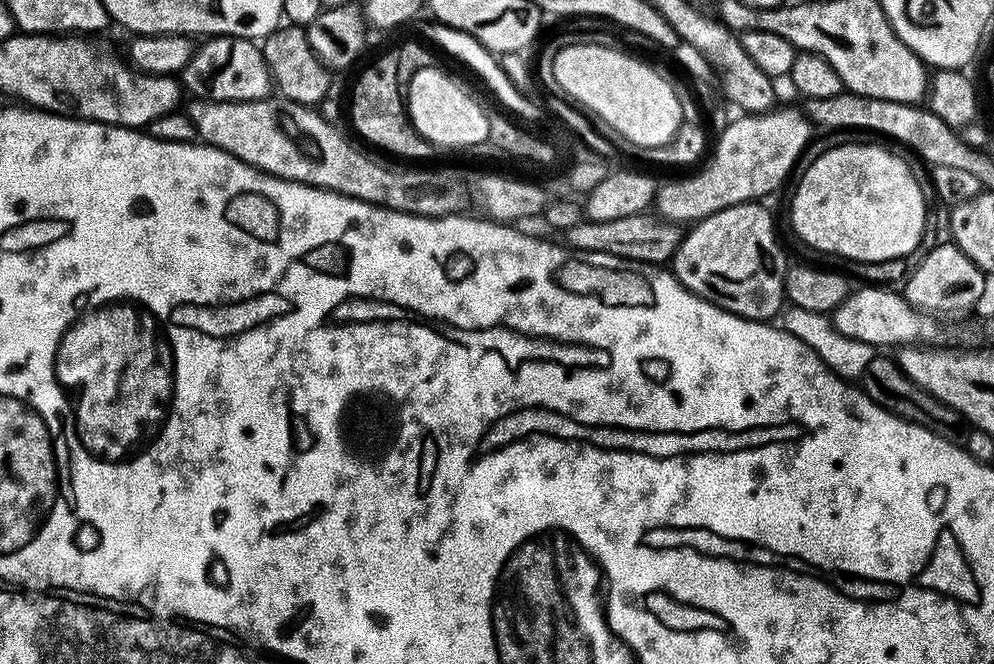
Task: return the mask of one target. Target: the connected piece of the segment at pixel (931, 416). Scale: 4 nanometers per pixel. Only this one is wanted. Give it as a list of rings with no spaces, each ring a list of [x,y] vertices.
[[[877,354],[870,362],[870,366],[866,366],[862,377],[862,390],[879,408],[885,408],[890,414],[908,420],[911,424],[922,426],[926,430],[946,438],[952,444],[963,445],[968,439],[970,425],[964,419],[964,415],[958,410],[946,406],[946,402],[934,398],[914,382],[910,382],[910,378],[906,378],[906,374],[902,374],[895,359],[888,357],[887,360],[884,354]]]

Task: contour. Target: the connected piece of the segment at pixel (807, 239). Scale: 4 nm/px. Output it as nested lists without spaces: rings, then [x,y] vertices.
[[[849,142],[822,154],[818,162],[814,162],[814,166],[810,166],[810,170],[795,182],[792,228],[800,235],[802,243],[817,248],[823,254],[838,256],[843,261],[886,262],[911,257],[911,252],[921,247],[927,206],[903,155],[899,156],[880,144]]]

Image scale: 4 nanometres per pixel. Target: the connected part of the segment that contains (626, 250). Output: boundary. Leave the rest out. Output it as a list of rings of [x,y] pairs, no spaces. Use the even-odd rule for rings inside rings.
[[[647,211],[630,214],[626,218],[614,218],[610,222],[582,219],[576,226],[562,232],[562,240],[567,247],[583,252],[605,252],[623,260],[637,260],[640,264],[663,265],[671,261],[682,239],[681,225],[661,220]]]

